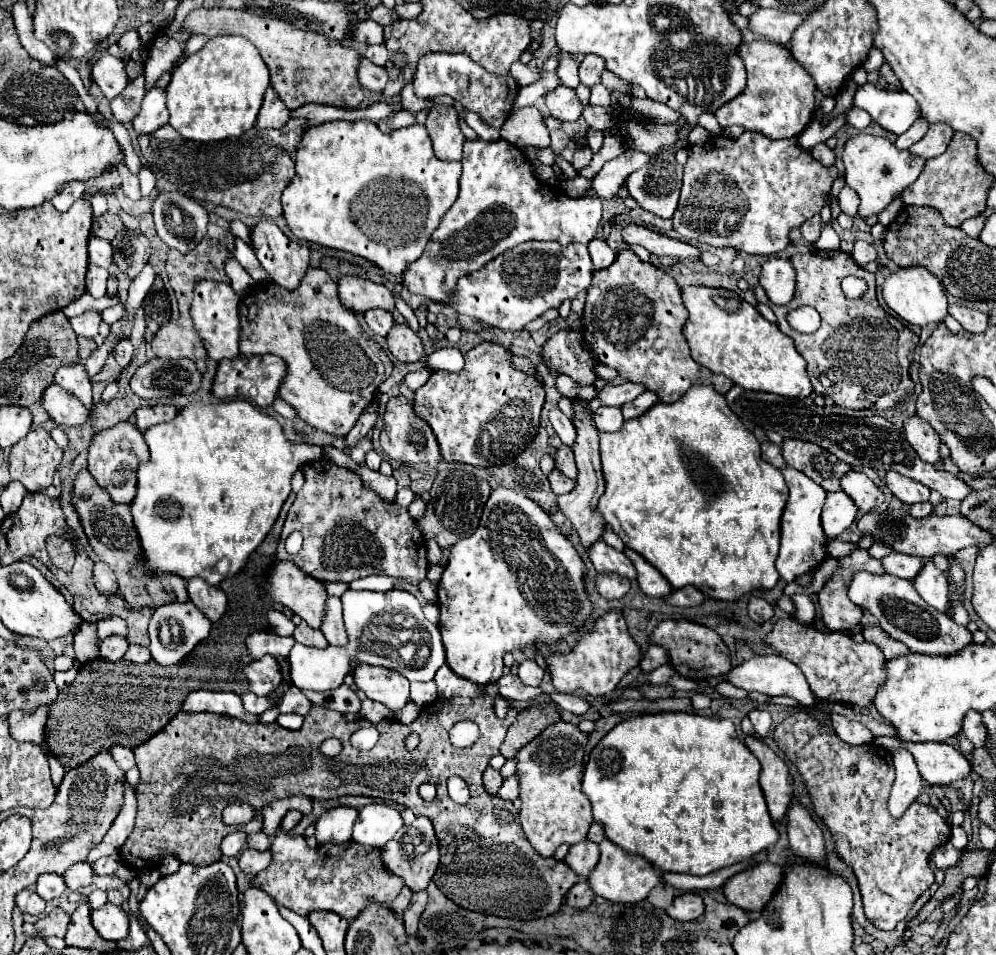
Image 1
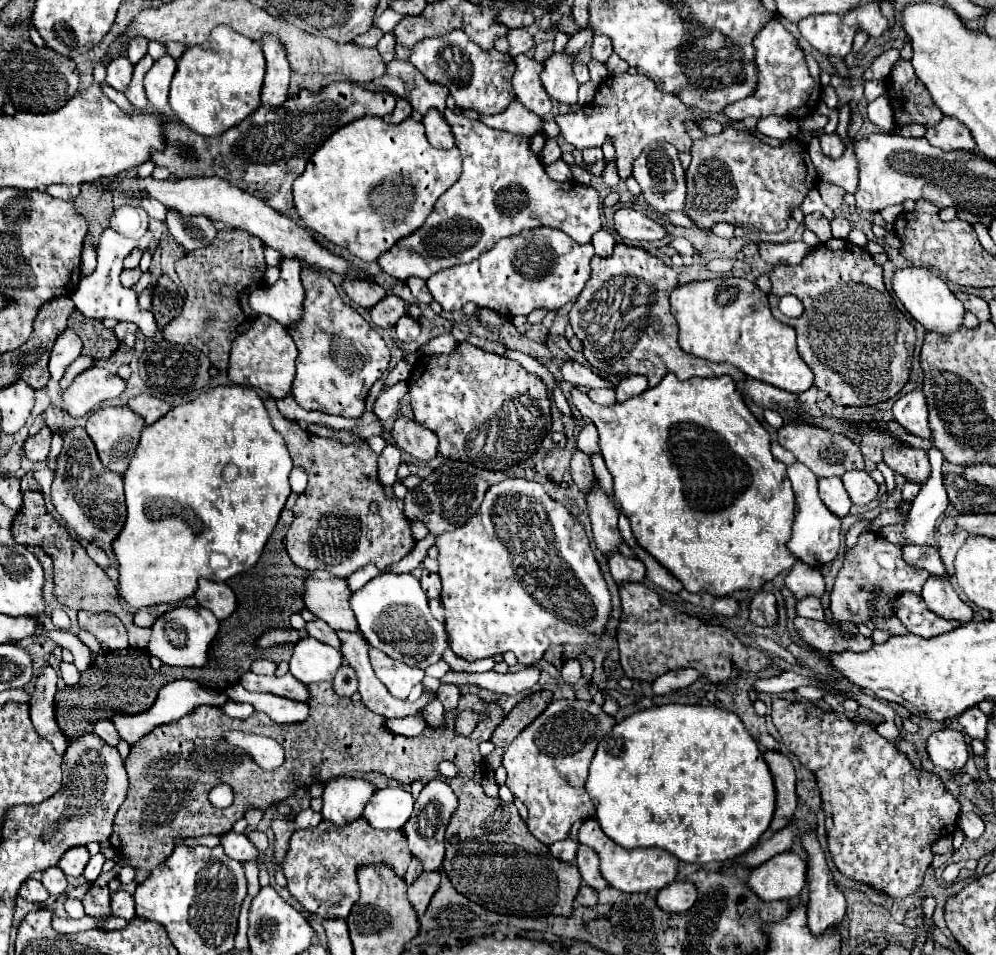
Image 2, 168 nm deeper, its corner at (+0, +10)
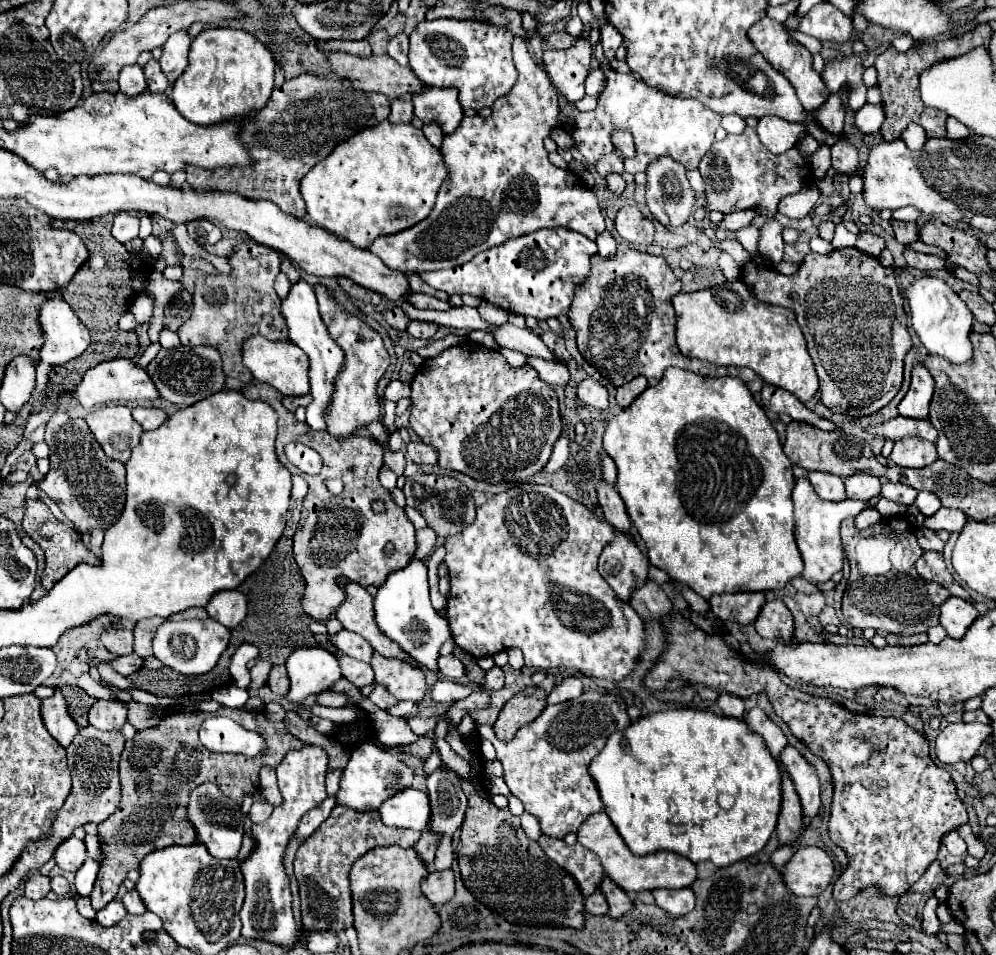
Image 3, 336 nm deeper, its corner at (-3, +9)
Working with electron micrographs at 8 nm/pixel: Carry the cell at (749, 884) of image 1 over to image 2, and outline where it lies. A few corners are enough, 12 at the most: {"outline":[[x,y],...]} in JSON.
{"outline":[[783,852],[753,868],[747,886],[761,900],[795,898],[805,860]]}

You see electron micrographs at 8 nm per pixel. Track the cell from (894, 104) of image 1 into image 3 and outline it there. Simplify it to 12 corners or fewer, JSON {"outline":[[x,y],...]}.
{"outline":[[864,105],[854,125],[862,133],[880,131],[884,121],[882,105]]}

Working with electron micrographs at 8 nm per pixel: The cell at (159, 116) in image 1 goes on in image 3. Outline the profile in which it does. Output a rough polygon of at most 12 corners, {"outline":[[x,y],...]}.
{"outline":[[188,29],[172,33],[160,57],[170,85],[188,65]]}

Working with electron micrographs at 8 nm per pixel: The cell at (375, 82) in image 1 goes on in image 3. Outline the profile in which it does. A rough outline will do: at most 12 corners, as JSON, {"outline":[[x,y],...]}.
{"outline":[[456,89],[414,95],[414,115],[454,133],[464,119]]}

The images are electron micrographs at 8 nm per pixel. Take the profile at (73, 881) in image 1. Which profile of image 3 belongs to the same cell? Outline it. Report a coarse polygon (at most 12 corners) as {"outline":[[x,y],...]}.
{"outline":[[76,837],[62,841],[54,861],[76,871],[86,859],[86,845]]}

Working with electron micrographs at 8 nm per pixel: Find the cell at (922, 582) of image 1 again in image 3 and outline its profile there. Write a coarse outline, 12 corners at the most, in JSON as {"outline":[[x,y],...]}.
{"outline":[[960,597],[940,607],[940,625],[960,639],[978,609]]}

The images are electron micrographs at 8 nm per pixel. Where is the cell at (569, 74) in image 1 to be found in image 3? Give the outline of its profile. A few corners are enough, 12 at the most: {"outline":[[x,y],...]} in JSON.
{"outline":[[594,69],[586,79],[586,95],[604,91],[604,73]]}

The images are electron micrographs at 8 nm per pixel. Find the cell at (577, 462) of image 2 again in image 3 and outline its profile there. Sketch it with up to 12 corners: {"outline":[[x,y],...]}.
{"outline":[[608,483],[598,485],[598,501],[608,523],[634,535],[622,497]]}

